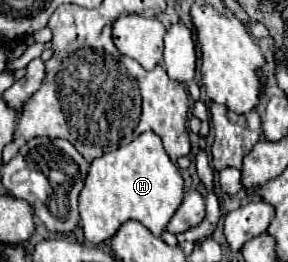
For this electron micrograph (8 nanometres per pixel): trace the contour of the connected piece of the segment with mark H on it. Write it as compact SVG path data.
M144 132L128 146L106 152L90 164L86 184L80 192L80 224L84 238L92 244L108 242L128 220L136 220L154 236L160 236L182 204L182 192L184 180L178 166L168 158L162 140L154 132Z

